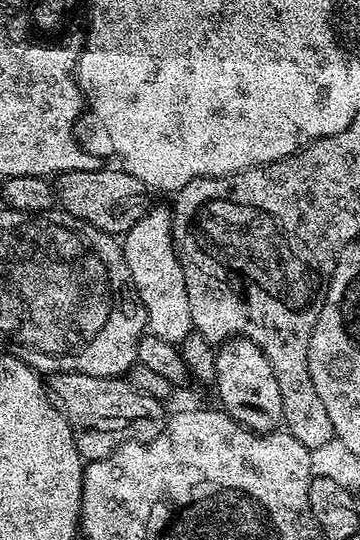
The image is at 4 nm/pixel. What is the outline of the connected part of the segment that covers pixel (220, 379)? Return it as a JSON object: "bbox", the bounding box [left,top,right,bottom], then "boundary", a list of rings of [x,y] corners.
{"bbox":[215,338,285,434],"boundary":[[[229,338],[216,347],[217,363],[215,372],[217,380],[215,391],[220,409],[231,415],[241,426],[257,434],[272,434],[278,429],[285,409],[283,396],[279,396],[279,380],[275,380],[275,368],[271,368],[271,360],[263,356],[263,352],[251,340],[246,338]]]}

